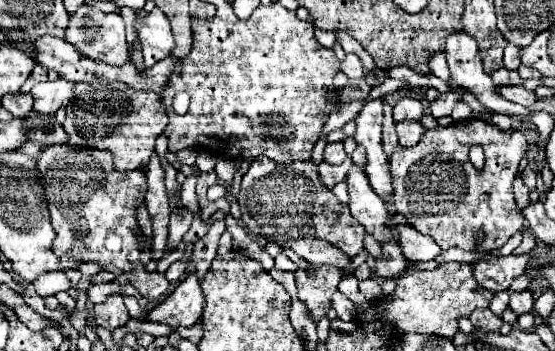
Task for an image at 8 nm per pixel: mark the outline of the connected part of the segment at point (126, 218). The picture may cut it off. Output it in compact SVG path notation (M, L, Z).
M70 144L48 146L38 158L38 170L42 174L42 184L46 186L48 210L56 230L56 240L52 244L54 254L76 254L98 266L114 264L124 270L130 284L146 300L160 300L170 284L164 274L144 270L138 260L138 238L132 234L138 224L136 208L144 202L146 194L144 172L116 172L108 150L74 148Z

